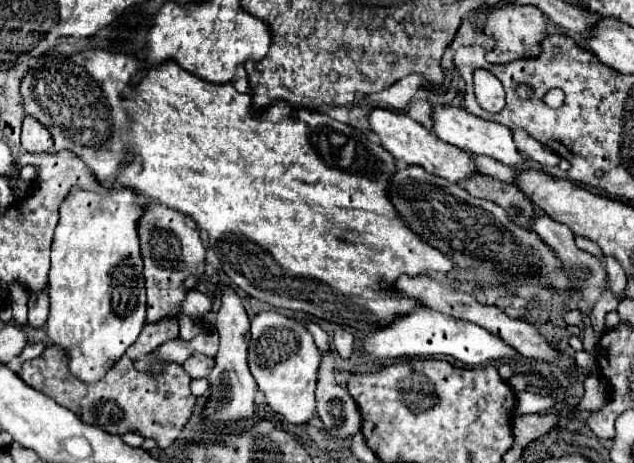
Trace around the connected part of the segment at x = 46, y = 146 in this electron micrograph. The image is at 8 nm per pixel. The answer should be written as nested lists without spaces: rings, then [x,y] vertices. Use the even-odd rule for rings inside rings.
[[[27,116],[23,120],[21,130],[21,146],[27,152],[47,152],[53,148],[53,138],[45,126],[41,126],[35,118]]]

